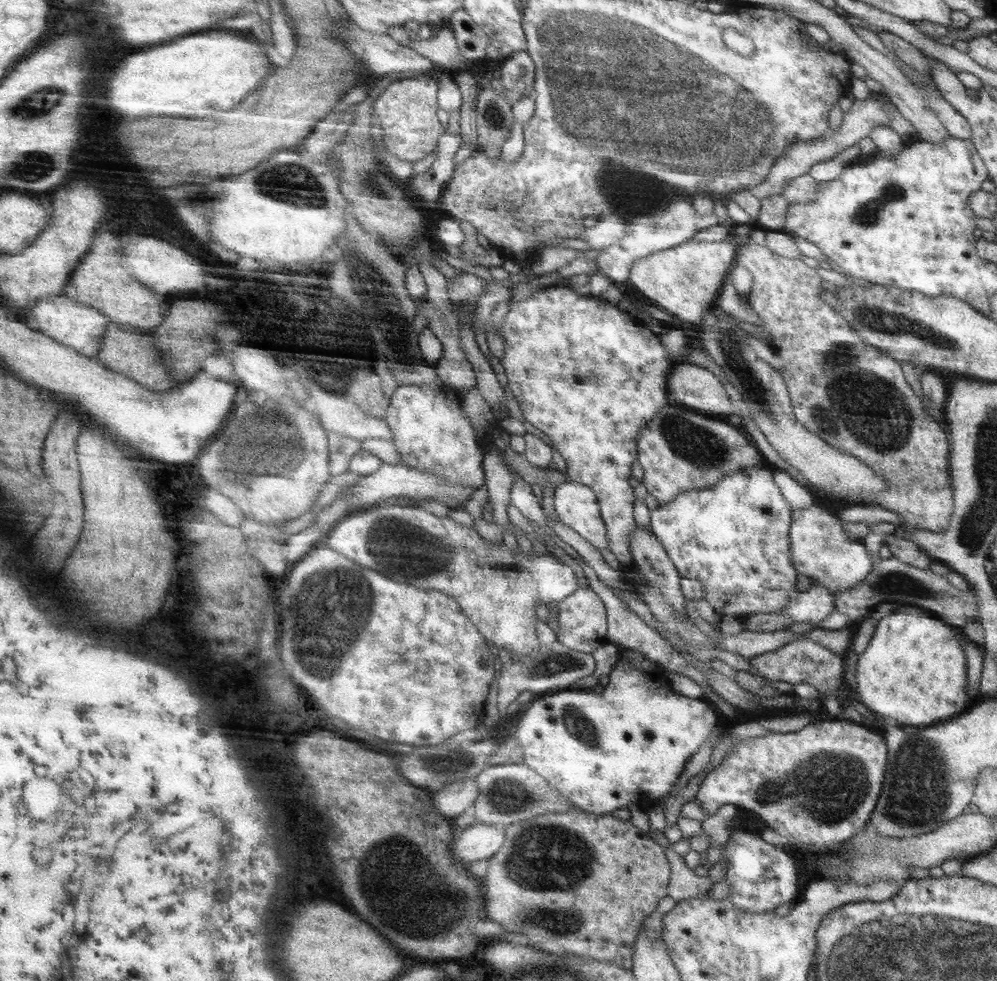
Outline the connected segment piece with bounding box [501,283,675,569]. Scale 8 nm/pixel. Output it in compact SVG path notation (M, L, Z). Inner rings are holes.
M558 283L555 286L539 289L532 298L523 302L513 301L506 320L501 324L501 328L503 328L501 334L505 336L508 345L507 355L502 364L506 368L512 392L523 410L525 418L540 431L550 436L559 452L567 460L567 473L570 480L582 483L598 494L597 499L600 501L601 515L604 517L605 525L608 528L609 550L617 556L621 569L632 562L632 537L633 532L637 529L634 516L632 516L632 512L634 512L634 492L632 492L628 478L632 476L632 462L637 462L640 458L638 436L640 436L642 429L658 415L658 410L671 404L668 380L675 364L664 348L661 338L647 326L640 326L636 319L637 317L634 315L622 314L616 306L608 304L600 296L582 296L573 287Z

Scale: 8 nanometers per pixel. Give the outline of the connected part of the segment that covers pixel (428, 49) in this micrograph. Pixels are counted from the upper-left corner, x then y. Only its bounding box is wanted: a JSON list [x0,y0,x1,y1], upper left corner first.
[410,27,485,74]

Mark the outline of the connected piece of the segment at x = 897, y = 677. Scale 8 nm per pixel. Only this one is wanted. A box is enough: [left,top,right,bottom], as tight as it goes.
[858,605,971,726]

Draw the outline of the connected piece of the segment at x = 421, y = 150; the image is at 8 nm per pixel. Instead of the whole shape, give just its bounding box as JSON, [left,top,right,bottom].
[373,77,447,162]

